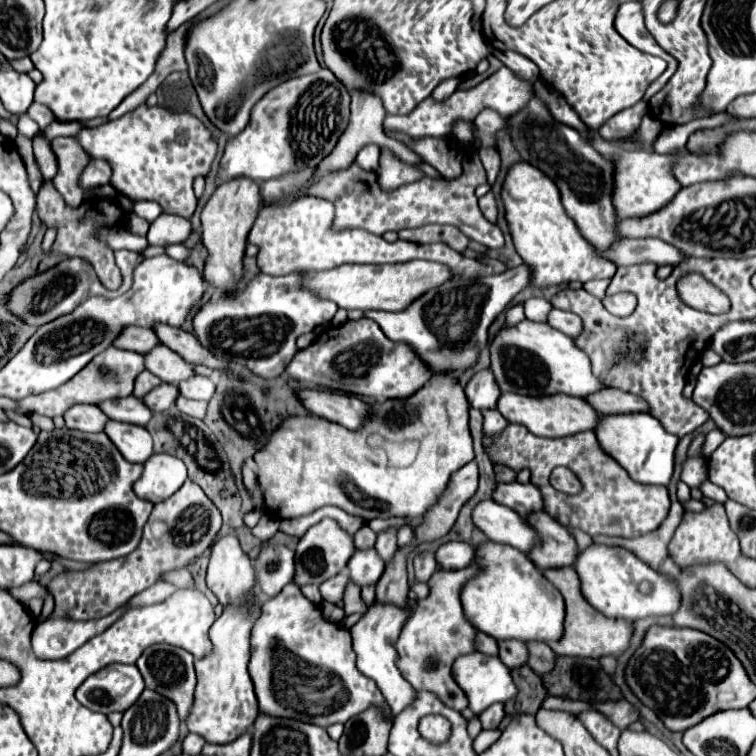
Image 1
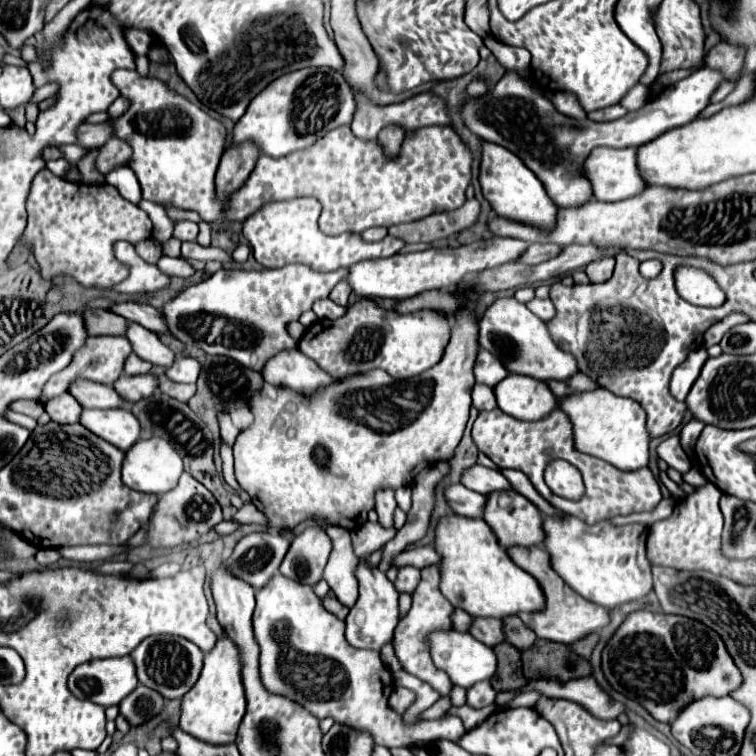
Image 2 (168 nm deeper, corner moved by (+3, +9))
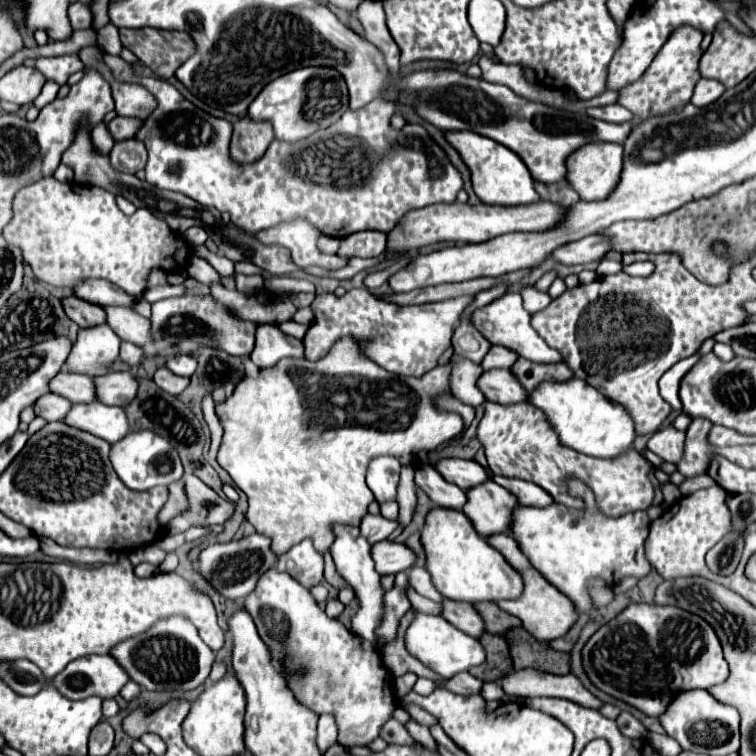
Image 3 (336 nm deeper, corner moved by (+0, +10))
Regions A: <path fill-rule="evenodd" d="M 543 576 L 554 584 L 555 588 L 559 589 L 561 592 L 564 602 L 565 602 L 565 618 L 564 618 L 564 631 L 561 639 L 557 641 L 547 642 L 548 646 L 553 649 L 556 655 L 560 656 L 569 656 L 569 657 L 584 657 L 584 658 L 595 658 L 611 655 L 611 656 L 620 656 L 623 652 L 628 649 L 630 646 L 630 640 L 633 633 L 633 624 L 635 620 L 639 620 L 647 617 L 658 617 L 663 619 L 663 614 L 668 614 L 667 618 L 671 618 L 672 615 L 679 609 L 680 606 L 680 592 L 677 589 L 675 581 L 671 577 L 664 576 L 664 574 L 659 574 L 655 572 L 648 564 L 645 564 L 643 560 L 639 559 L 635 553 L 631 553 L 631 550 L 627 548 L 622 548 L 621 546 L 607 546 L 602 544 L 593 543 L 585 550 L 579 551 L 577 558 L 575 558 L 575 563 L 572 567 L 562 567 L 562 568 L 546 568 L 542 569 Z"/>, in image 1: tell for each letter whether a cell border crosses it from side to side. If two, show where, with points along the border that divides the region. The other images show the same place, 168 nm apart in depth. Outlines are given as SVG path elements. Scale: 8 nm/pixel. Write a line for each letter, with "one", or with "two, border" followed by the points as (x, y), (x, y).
A: two, border (572, 567), (578, 577), (580, 591), (592, 607), (604, 615), (624, 618), (631, 623)

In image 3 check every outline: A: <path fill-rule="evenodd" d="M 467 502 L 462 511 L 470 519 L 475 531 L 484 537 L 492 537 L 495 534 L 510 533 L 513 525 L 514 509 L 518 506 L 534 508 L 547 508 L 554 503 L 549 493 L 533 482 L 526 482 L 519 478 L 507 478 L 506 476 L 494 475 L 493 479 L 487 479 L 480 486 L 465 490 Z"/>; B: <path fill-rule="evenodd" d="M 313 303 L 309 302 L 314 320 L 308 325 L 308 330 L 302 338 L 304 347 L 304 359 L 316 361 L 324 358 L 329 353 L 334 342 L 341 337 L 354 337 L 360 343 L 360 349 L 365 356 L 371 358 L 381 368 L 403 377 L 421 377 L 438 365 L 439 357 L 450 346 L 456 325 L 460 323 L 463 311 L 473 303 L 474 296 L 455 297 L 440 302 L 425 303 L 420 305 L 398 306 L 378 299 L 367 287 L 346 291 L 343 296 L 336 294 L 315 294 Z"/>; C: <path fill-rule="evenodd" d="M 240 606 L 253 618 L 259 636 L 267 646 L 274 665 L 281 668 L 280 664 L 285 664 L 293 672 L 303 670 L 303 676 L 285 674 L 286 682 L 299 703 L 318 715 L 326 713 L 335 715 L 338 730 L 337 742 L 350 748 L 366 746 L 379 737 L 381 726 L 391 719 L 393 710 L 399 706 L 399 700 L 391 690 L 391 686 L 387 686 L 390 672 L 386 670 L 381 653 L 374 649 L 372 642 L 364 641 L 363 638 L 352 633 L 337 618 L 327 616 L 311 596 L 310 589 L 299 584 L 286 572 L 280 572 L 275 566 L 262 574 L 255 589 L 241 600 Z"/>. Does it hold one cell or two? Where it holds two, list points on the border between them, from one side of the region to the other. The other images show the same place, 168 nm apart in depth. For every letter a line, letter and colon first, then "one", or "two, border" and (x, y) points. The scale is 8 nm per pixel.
A: two, border (491, 479), (507, 489), (514, 496), (518, 505)
B: one
C: one

